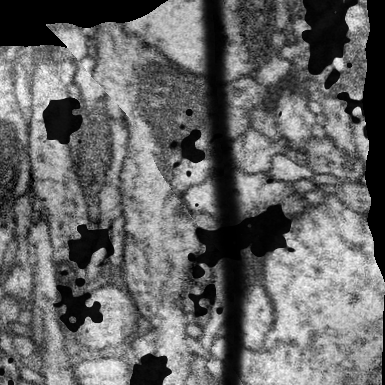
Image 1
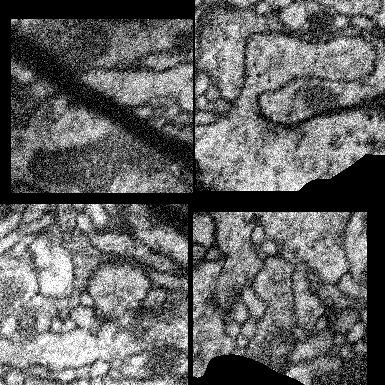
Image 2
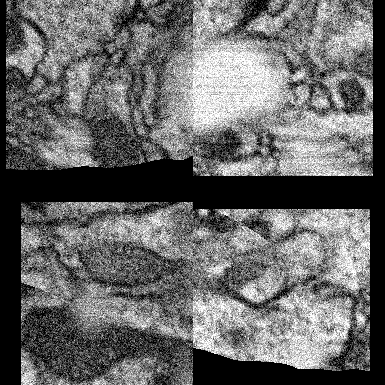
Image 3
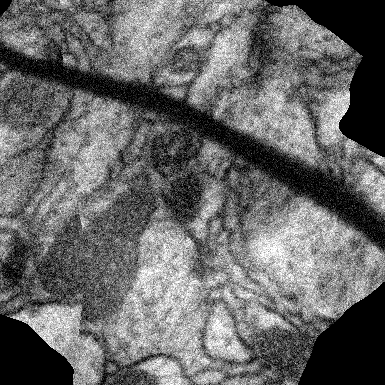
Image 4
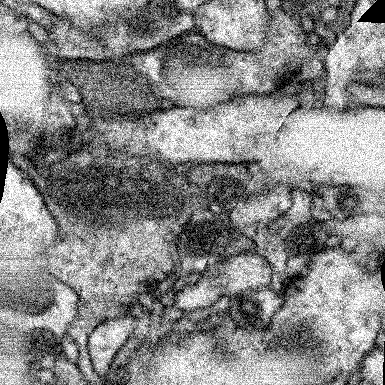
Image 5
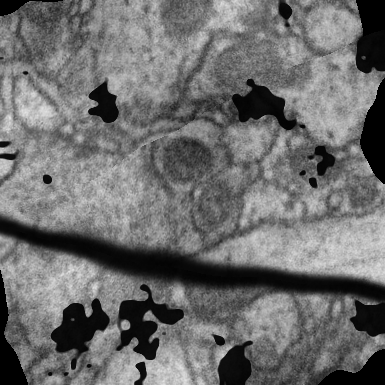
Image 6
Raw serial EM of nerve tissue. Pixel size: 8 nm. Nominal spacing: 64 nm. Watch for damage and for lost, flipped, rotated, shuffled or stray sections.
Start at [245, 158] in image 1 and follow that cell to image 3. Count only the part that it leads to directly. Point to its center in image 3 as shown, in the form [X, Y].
[107, 120]

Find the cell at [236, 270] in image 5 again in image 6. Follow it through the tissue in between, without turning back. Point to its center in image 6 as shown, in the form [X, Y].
[247, 140]

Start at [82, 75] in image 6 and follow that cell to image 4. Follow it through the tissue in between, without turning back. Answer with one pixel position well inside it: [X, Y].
[283, 306]

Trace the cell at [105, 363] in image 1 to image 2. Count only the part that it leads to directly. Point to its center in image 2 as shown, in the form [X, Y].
[55, 264]

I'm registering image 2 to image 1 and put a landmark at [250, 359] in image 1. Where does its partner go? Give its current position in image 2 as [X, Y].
[246, 107]

